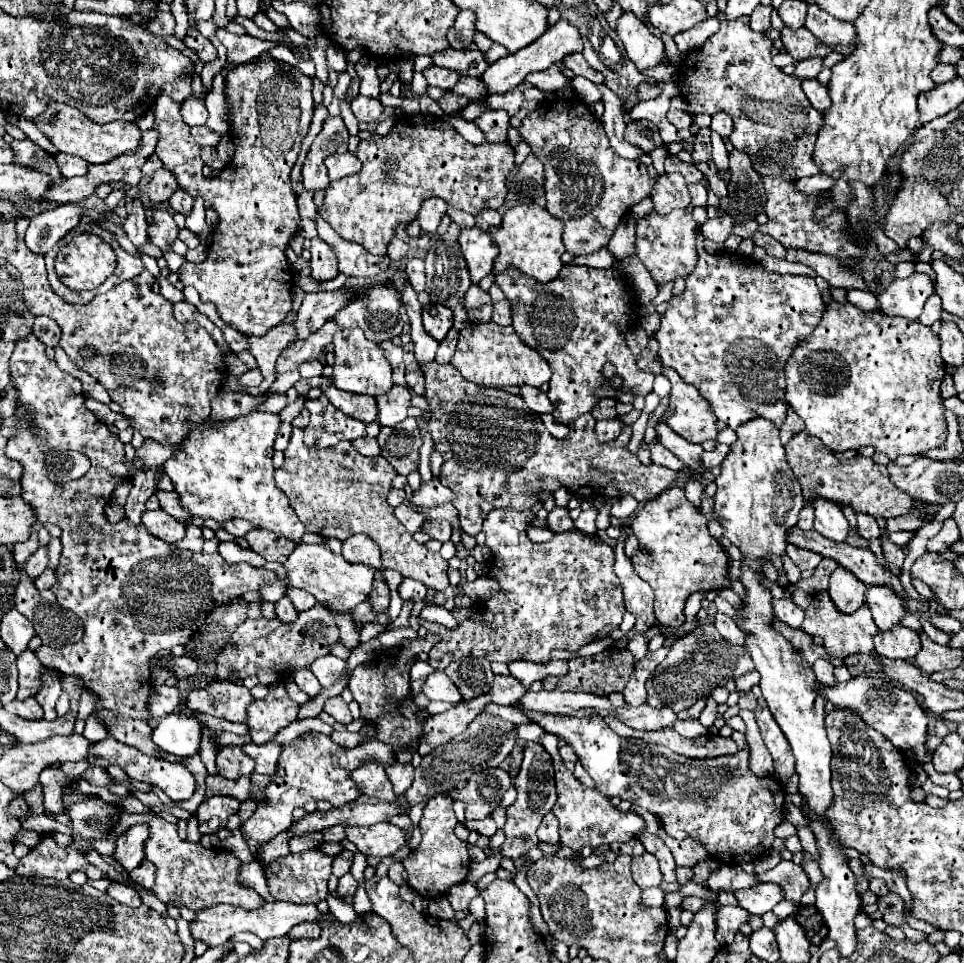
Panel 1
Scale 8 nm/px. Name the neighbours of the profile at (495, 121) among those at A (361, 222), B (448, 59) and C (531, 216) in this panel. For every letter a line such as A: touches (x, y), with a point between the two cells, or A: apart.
A: touches (496, 142)
B: apart
C: apart

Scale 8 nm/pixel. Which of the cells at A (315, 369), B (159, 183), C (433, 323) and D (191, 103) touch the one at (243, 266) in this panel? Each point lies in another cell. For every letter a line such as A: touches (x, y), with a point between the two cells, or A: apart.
A: apart
B: touches (173, 174)
C: apart
D: touches (182, 117)

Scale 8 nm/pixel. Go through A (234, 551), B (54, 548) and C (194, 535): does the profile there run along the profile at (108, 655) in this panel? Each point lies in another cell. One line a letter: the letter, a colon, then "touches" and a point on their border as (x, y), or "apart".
A: touches (238, 562)
B: touches (61, 553)
C: touches (187, 549)

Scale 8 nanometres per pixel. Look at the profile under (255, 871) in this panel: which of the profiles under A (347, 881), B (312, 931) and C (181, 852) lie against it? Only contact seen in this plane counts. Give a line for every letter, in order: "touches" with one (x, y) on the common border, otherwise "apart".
A: apart
B: apart
C: touches (248, 886)

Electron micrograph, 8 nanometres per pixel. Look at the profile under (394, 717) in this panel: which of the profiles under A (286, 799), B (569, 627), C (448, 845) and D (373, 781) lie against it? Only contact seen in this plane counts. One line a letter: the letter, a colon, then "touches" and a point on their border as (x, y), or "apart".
A: touches (385, 743)
B: touches (438, 641)
C: apart
D: apart

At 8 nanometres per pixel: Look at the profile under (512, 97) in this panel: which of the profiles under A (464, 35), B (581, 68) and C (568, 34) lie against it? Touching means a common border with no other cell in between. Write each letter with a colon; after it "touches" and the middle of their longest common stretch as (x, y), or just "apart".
A: apart
B: apart
C: touches (505, 92)

